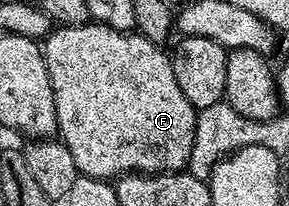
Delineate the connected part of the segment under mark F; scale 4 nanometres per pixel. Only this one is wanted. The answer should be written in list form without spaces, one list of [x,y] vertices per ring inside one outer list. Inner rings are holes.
[[[91,21],[75,27],[55,26],[41,44],[41,49],[42,56],[45,57],[48,65],[48,77],[52,81],[52,93],[56,101],[57,134],[60,136],[61,142],[65,143],[68,153],[72,153],[72,161],[76,161],[76,169],[79,175],[114,181],[131,173],[139,175],[178,173],[187,166],[193,147],[196,108],[190,104],[188,97],[184,97],[184,93],[180,93],[180,85],[176,85],[176,73],[172,73],[170,55],[167,52],[162,52],[163,48],[159,44],[148,41],[144,36],[137,33],[117,31],[103,23]]]

